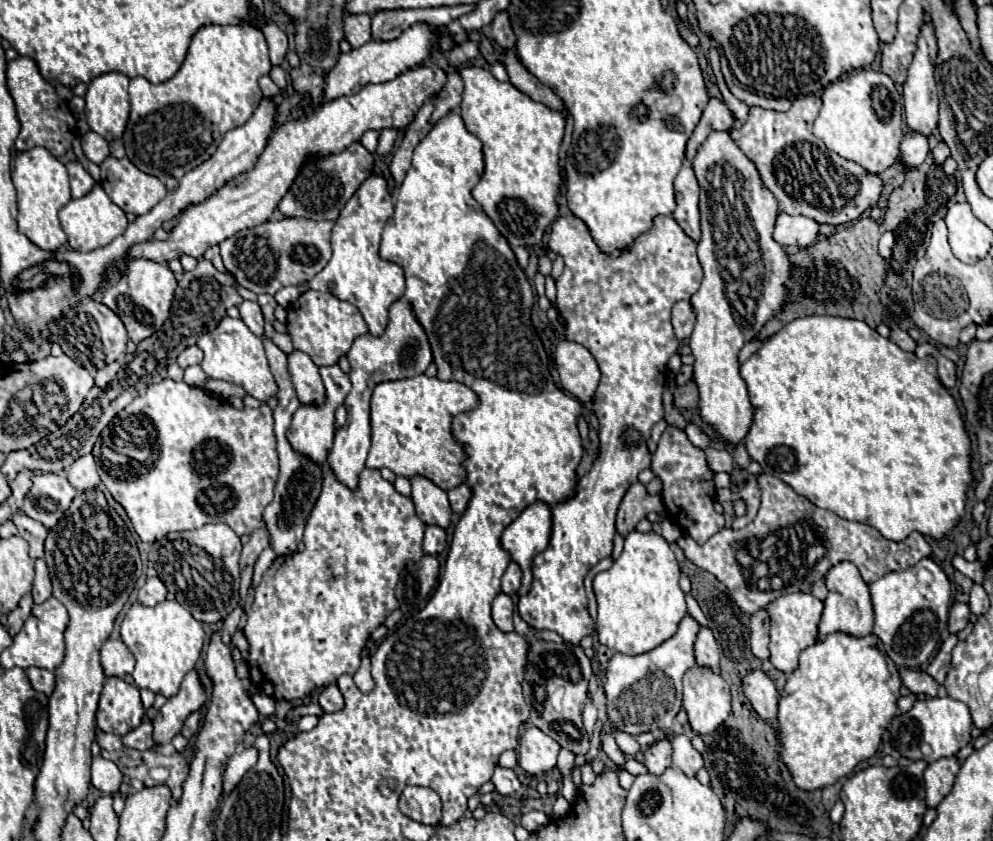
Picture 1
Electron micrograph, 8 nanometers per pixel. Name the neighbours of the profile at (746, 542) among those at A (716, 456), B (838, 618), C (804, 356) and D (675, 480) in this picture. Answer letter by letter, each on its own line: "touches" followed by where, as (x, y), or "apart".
A: apart
B: touches (850, 562)
C: touches (838, 514)
D: touches (706, 541)

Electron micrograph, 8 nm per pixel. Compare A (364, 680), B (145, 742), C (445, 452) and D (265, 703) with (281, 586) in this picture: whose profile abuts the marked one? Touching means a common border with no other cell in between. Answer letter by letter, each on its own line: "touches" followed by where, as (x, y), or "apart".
A: touches (359, 665)
B: apart
C: touches (373, 468)
D: touches (266, 695)

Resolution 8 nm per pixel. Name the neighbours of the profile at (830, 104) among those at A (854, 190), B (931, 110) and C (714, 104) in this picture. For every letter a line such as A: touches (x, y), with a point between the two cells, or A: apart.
A: touches (833, 150)
B: touches (902, 103)
C: apart

